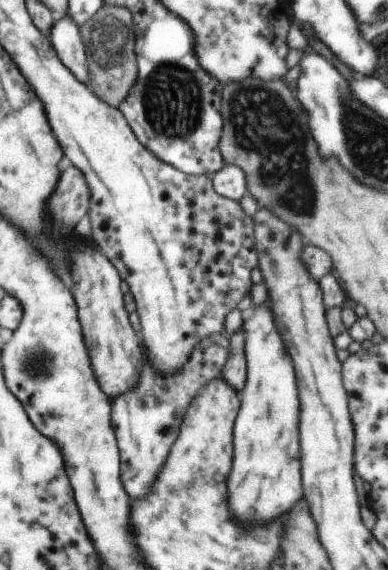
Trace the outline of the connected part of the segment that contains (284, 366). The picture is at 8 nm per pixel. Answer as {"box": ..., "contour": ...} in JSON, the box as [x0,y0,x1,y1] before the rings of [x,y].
{"box":[233,303,304,522],"contour":[[[271,303],[255,306],[253,315],[244,321],[246,385],[241,392],[241,421],[237,421],[237,469],[233,469],[233,509],[241,521],[273,522],[284,517],[304,499],[301,474],[300,393],[292,357],[274,320]]]}

